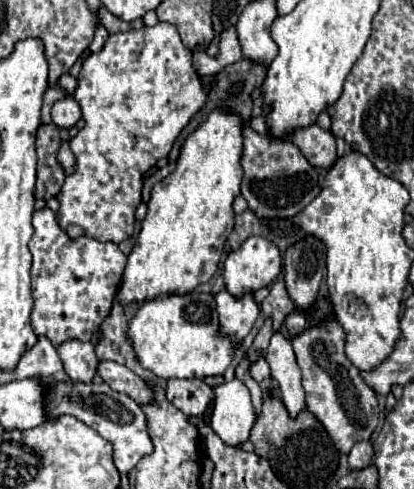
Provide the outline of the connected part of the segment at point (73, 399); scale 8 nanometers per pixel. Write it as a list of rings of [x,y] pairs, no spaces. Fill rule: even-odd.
[[[44,379],[42,385],[44,385],[46,419],[54,421],[60,415],[74,415],[78,421],[98,431],[104,439],[112,443],[114,465],[120,473],[128,473],[130,469],[134,469],[134,465],[142,457],[152,453],[154,445],[146,433],[146,417],[134,399],[110,389],[106,383],[94,385],[94,383],[72,383],[70,379],[64,379],[64,381]]]

